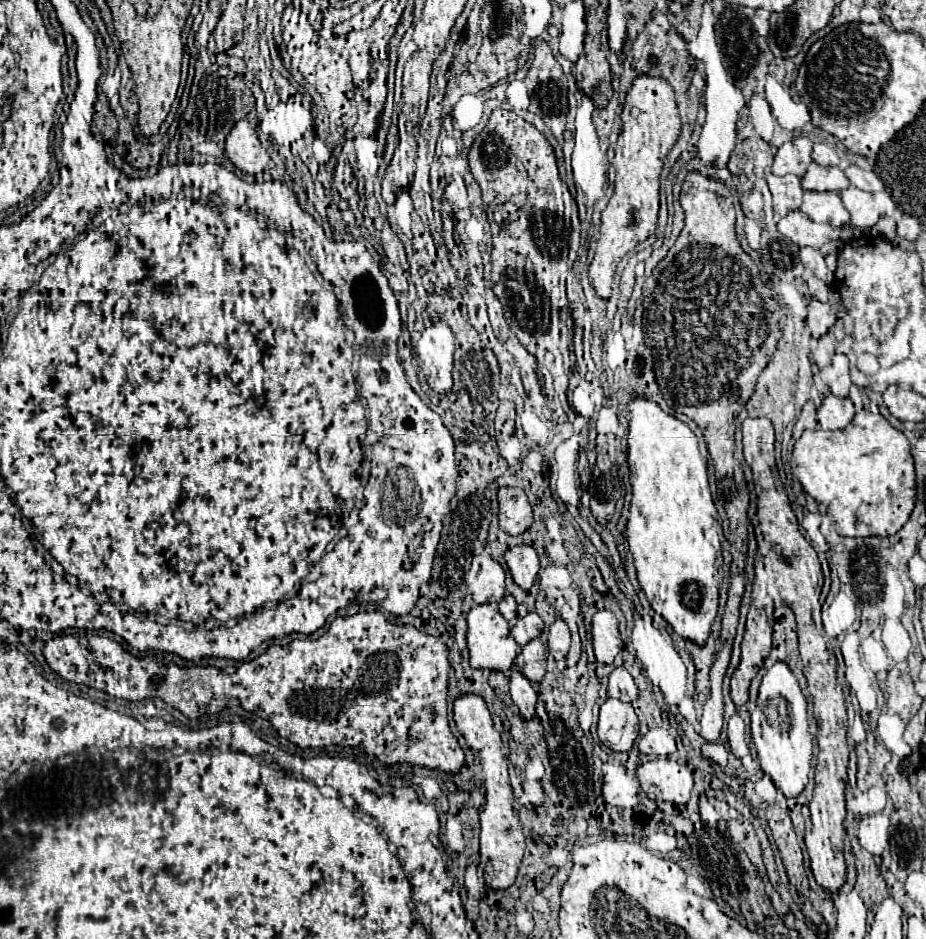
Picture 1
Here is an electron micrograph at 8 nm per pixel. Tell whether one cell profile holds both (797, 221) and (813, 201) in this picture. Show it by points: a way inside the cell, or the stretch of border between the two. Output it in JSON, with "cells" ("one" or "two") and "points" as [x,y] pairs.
{"cells":"two","points":[[799,209],[800,211],[802,211],[802,213],[805,213],[812,221],[815,221],[816,223],[827,223],[836,227],[849,224]]}

